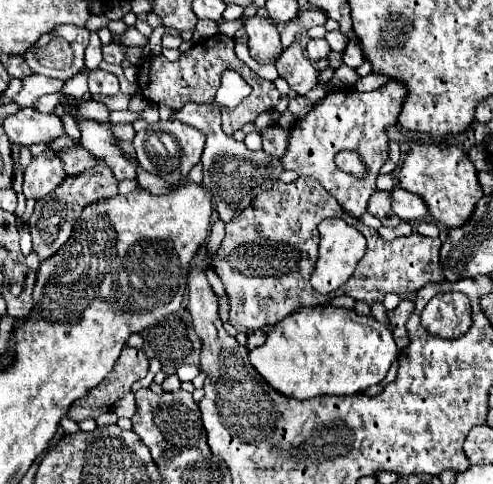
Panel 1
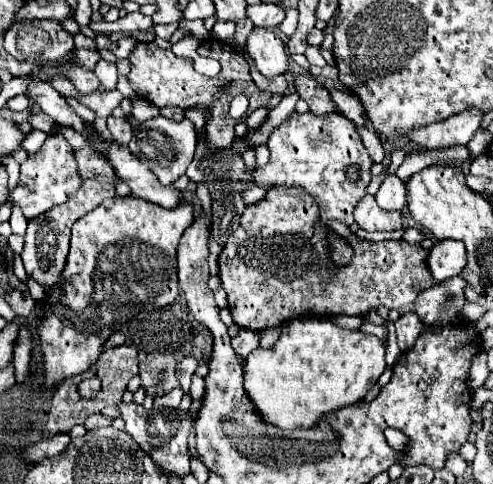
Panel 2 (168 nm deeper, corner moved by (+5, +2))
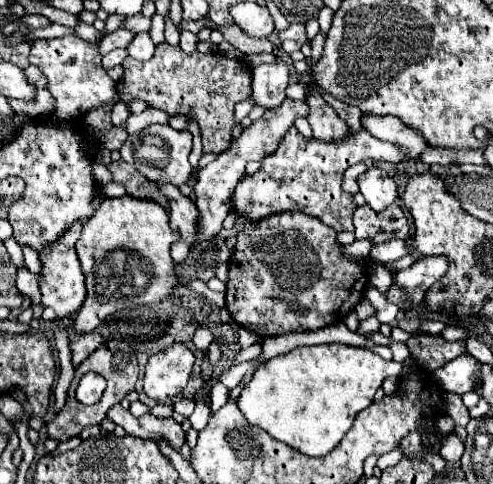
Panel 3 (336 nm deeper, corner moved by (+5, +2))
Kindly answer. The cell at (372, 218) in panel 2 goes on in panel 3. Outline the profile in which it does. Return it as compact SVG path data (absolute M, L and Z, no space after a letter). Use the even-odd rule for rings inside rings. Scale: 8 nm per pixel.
M398 203L388 205L384 211L374 211L368 205L358 207L354 211L354 227L356 239L370 239L372 245L408 235L408 221Z

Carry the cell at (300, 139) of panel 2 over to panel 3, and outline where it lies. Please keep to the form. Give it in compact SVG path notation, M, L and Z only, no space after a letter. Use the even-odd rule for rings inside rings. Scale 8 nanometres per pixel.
M292 127L284 135L278 151L262 161L262 169L252 177L240 179L240 183L234 187L228 201L230 211L238 213L238 217L246 217L246 223L256 223L284 211L302 211L306 215L318 217L324 225L332 227L338 233L354 231L352 213L356 205L352 201L352 195L344 193L340 187L342 175L350 165L372 157L390 163L410 161L406 149L376 139L366 131L357 136L350 135L346 143L318 143L316 139L306 141L296 131L296 127Z

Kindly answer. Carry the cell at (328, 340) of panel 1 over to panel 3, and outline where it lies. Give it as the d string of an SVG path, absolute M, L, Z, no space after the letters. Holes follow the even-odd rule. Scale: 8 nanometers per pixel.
M328 343L328 345L314 345L314 347L298 347L288 355L272 357L270 361L260 367L252 381L242 389L238 399L238 409L244 413L250 425L264 429L274 439L288 443L292 449L300 451L308 457L324 457L328 455L340 439L352 427L356 415L366 409L372 401L376 391L380 389L386 377L398 377L403 369L403 363L394 360L384 361L380 355L368 349L350 347L342 343Z

